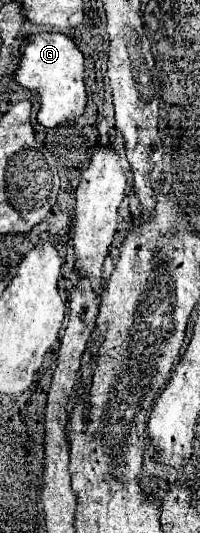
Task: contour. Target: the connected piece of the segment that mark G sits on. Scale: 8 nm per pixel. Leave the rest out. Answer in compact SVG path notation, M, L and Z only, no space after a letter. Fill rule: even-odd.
M38 33L26 45L20 67L16 71L16 81L40 93L40 111L38 123L44 127L56 127L74 117L80 117L86 107L86 89L84 89L84 55L78 45L62 33Z

